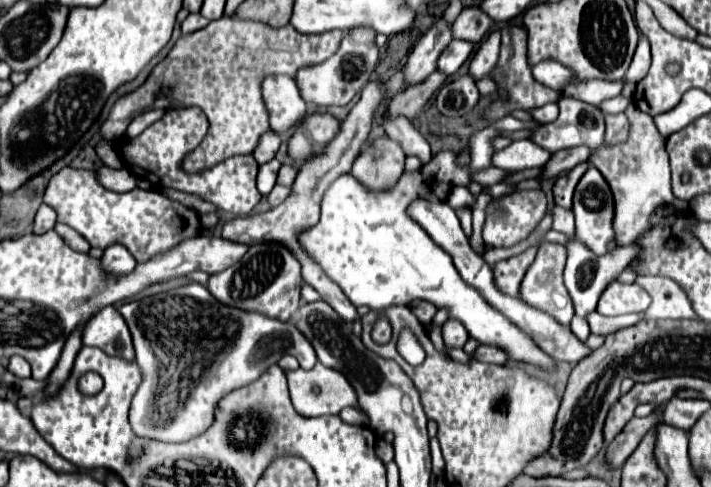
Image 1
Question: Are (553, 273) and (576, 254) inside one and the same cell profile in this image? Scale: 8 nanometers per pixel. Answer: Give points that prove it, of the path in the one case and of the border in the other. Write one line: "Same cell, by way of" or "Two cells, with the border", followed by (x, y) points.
Two cells, with the border (566, 245), (567, 260), (564, 268), (564, 284), (573, 302), (574, 316)

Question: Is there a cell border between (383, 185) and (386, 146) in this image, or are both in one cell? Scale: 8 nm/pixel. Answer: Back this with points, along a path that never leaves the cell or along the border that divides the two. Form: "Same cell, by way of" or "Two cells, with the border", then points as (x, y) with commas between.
Same cell, by way of (384, 166)

